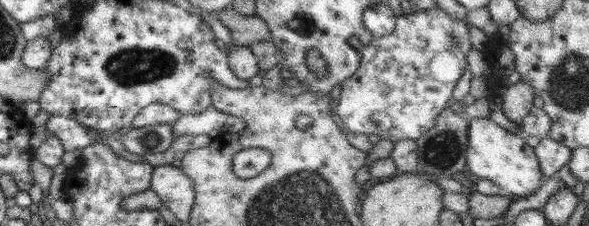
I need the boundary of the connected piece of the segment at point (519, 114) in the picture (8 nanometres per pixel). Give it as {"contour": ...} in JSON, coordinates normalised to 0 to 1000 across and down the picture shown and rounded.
{"contour":[[[885,354],[868,367],[852,420],[854,504],[869,540],[883,540],[907,487],[910,420],[902,367]]]}

